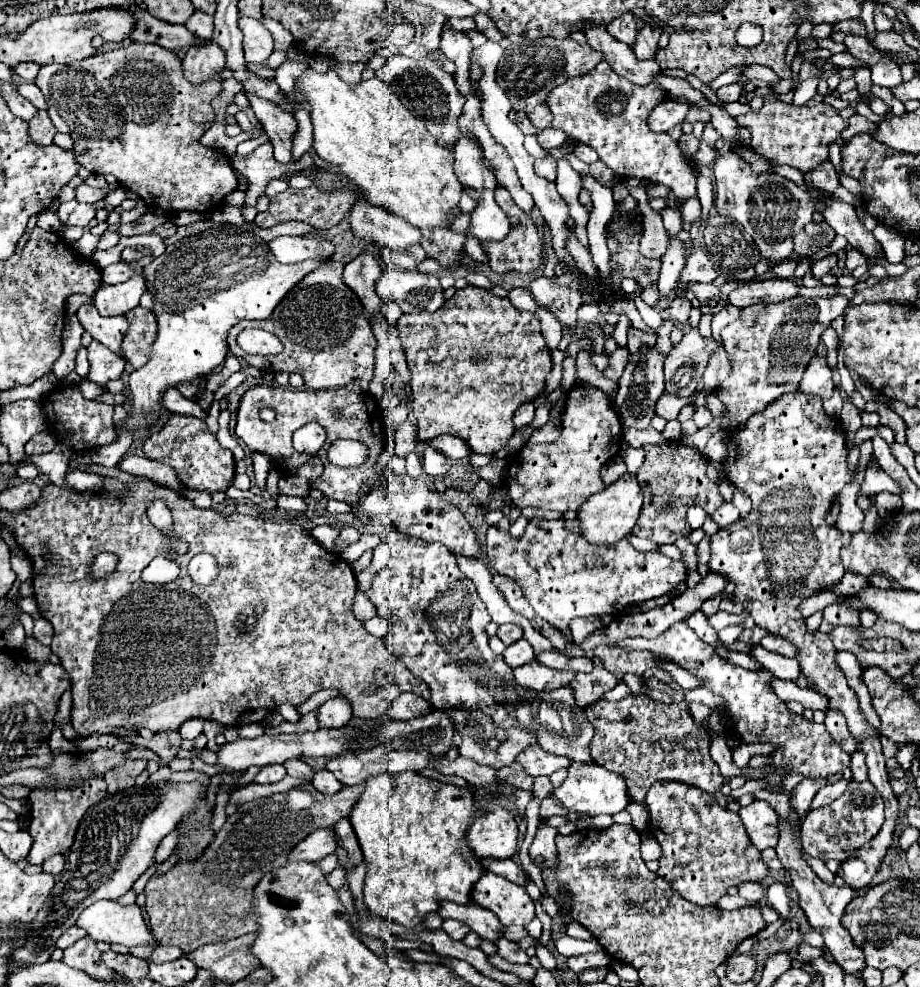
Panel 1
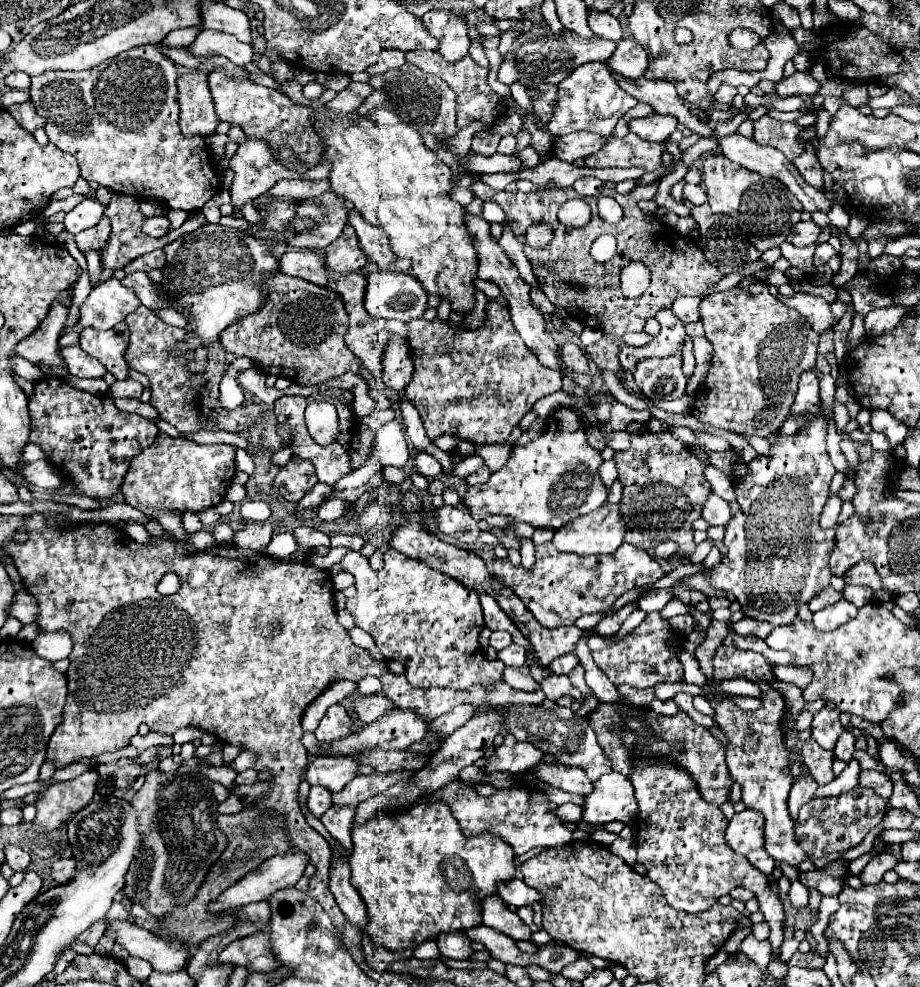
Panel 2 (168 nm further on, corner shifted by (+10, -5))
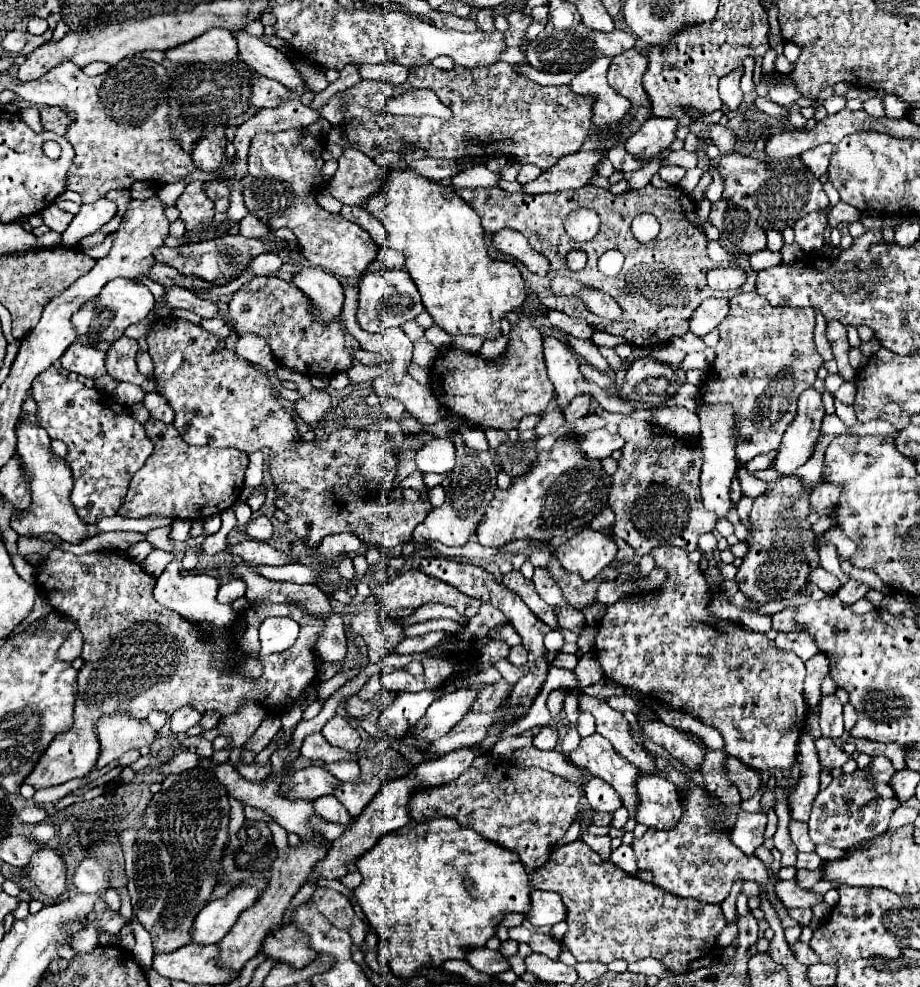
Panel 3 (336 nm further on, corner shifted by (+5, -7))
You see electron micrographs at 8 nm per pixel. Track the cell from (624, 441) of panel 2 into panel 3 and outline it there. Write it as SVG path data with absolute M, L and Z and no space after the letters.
M607 429L585 433L583 439L585 441L581 441L581 447L583 447L585 455L589 455L589 459L611 457L613 451L623 449L623 445L625 445L625 439L621 435L611 435Z

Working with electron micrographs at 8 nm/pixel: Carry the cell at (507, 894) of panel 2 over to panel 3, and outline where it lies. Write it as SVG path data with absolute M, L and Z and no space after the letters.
M533 891L531 893L531 909L525 913L525 917L541 927L541 925L555 925L559 921L565 921L567 907L561 901L561 895L553 891Z

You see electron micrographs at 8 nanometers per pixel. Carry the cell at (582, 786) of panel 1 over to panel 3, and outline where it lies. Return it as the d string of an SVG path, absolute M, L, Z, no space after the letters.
M639 775L635 779L635 789L637 823L657 829L669 829L683 815L681 803L677 803L675 785L671 781L655 775Z

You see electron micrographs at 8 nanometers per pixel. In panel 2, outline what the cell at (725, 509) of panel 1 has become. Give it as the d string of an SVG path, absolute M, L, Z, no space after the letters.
M710 493L704 503L702 517L710 525L726 525L730 521L730 505L724 499L720 499L716 493Z

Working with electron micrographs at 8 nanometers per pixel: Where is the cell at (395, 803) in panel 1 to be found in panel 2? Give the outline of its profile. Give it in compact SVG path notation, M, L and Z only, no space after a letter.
M426 797L402 813L378 813L368 823L354 825L352 841L352 885L368 911L366 931L378 947L388 951L416 949L424 941L434 941L442 931L466 931L480 925L484 897L496 895L496 885L514 879L516 873L514 851L508 843L488 833L468 839L446 803L438 801L430 807Z

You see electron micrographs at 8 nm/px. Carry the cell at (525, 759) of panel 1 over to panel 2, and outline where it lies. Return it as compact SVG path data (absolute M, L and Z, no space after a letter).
M536 765L536 775L542 777L552 787L558 787L568 793L584 795L592 793L592 781L584 773L584 769L576 769L570 765Z

